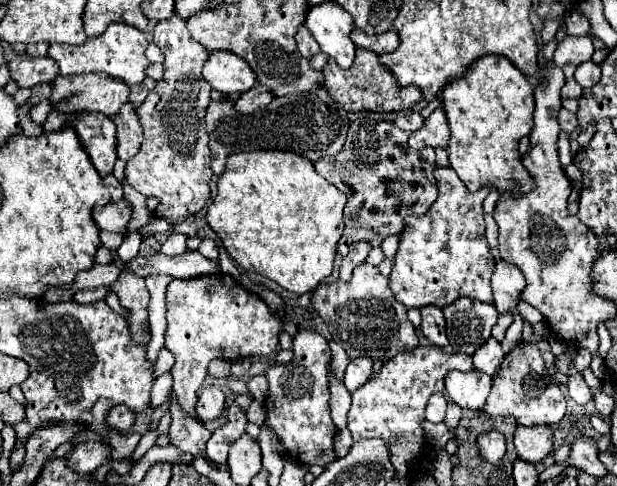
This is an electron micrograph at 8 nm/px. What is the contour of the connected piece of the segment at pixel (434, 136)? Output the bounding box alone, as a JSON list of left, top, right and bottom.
[408,108,450,148]

